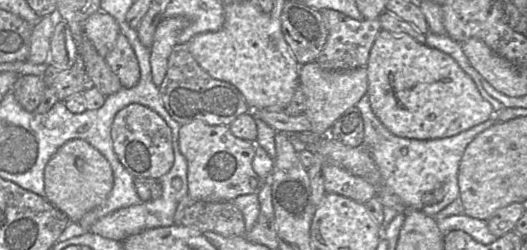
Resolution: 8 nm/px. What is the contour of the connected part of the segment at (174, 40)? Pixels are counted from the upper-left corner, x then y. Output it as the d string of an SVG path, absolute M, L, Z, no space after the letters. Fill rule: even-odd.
M175 16L162 19L156 27L150 48L152 80L160 86L166 75L168 59L173 47L178 44L180 33L190 24L188 18Z

